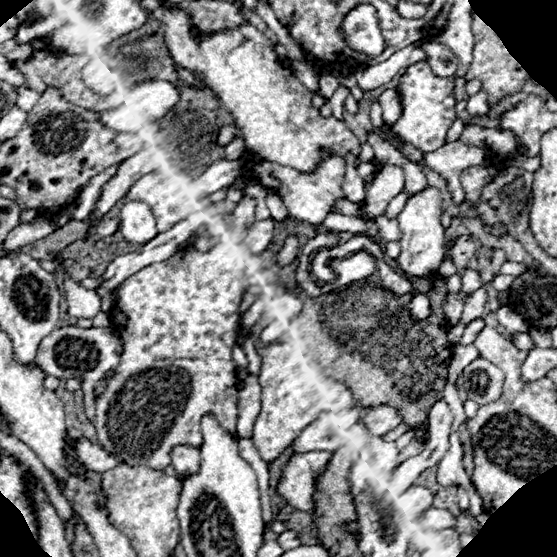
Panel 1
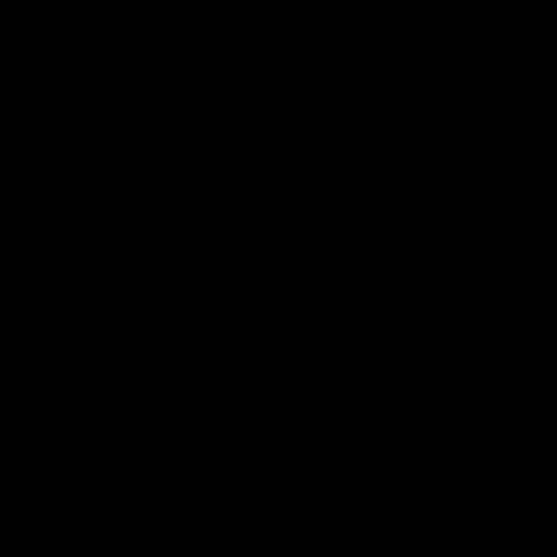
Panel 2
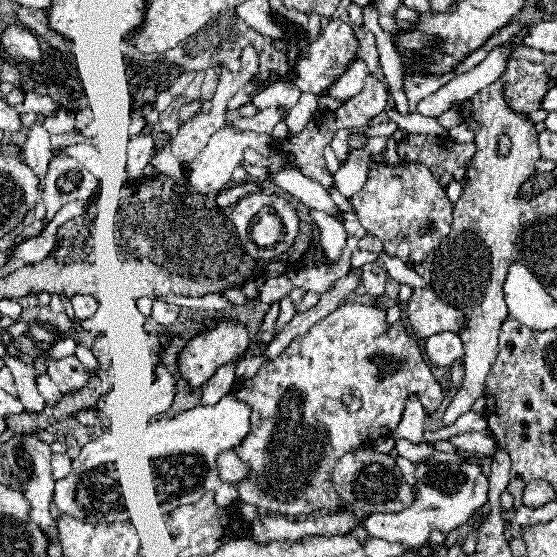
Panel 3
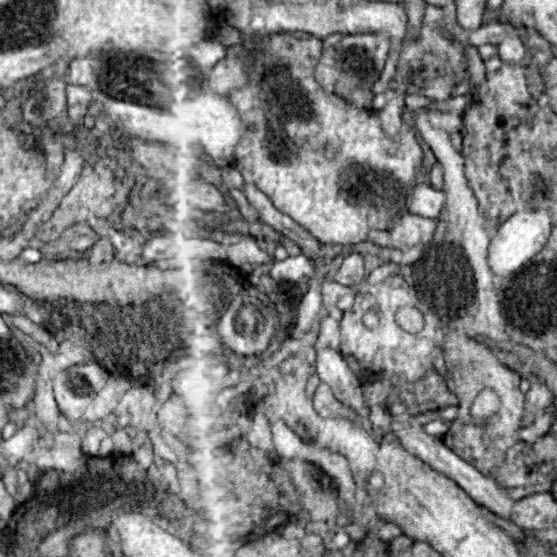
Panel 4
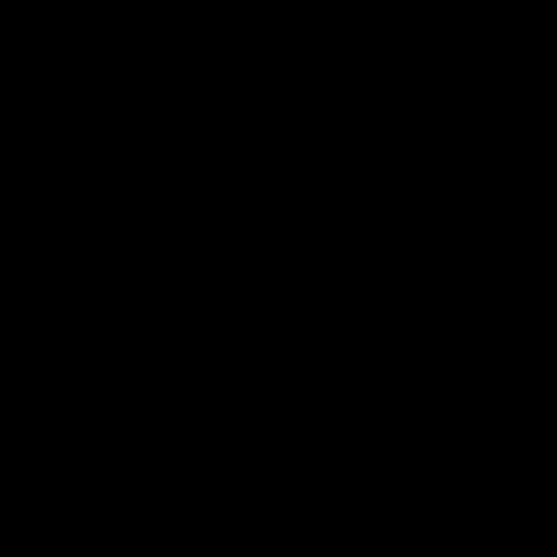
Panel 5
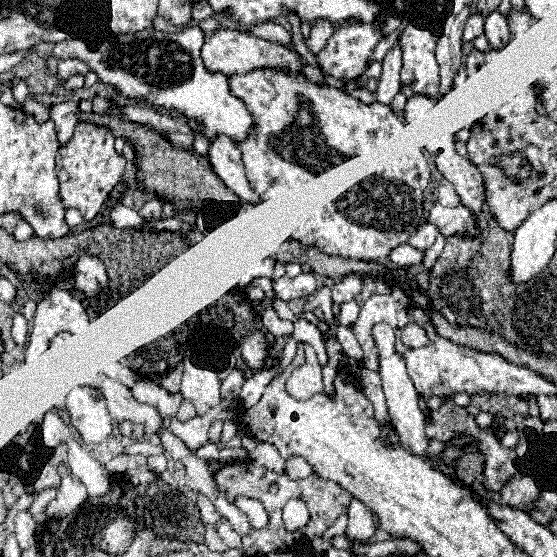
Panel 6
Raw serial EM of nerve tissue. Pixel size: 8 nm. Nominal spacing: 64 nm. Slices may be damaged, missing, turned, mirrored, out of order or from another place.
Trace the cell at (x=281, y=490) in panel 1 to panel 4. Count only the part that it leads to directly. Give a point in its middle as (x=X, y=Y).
(x=151, y=158)

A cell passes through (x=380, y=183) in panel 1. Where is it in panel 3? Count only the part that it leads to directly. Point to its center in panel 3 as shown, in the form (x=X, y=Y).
(x=298, y=117)

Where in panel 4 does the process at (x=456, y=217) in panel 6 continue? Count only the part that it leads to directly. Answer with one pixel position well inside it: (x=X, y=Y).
(x=427, y=202)

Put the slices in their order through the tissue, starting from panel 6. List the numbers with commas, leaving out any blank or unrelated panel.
6, 4, 3, 1

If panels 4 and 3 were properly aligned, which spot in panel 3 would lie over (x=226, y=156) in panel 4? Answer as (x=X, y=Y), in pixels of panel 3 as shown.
(x=240, y=392)

